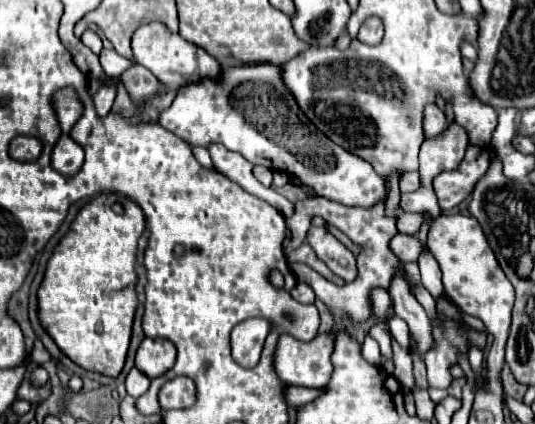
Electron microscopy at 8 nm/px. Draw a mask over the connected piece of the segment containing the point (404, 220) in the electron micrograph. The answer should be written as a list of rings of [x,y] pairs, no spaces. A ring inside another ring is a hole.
[[[403,212],[401,216],[397,216],[397,230],[401,234],[415,234],[419,230],[423,222],[423,216],[421,214],[409,214],[409,212]]]

